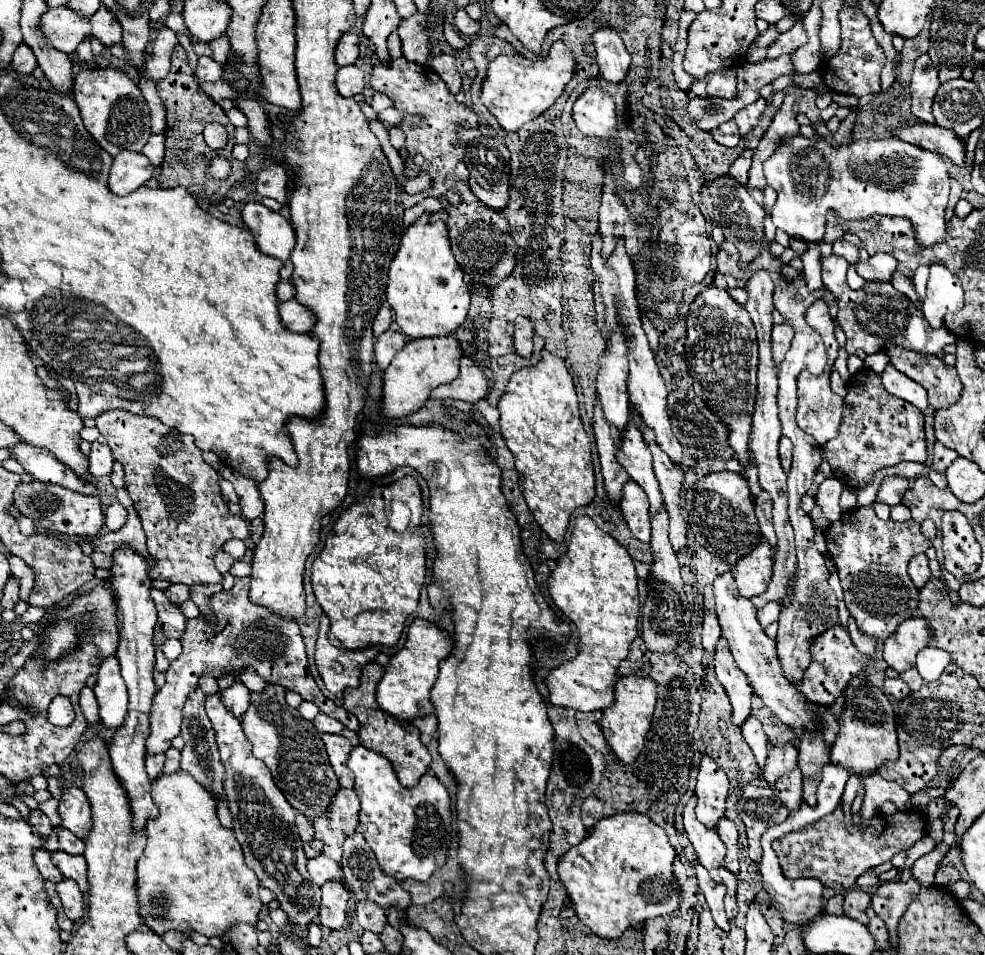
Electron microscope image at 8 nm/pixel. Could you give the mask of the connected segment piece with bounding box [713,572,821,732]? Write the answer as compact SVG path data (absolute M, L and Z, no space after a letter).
M731 572L717 576L713 580L713 588L715 588L715 610L717 610L717 618L719 618L723 636L727 638L729 648L735 656L735 662L749 678L753 690L761 696L765 706L769 710L773 710L773 714L779 716L787 726L791 726L795 730L803 730L803 732L815 730L821 724L819 714L817 714L819 708L815 704L811 704L809 700L805 700L803 694L783 678L781 664L775 656L775 640L767 638L763 628L759 628L753 602L749 598L739 596Z

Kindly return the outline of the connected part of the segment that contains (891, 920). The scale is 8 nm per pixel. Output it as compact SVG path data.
M909 878L907 882L879 884L871 894L871 906L887 924L889 936L897 938L897 922L907 910L907 904L919 894L919 890L921 890L919 880Z

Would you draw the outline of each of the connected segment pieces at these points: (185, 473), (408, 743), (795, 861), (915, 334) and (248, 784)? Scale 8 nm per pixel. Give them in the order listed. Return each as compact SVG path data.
M107 410L99 414L95 422L99 432L107 438L107 446L113 450L115 460L121 462L125 470L125 488L133 500L133 508L143 522L143 530L147 534L147 548L157 562L157 566L151 568L151 578L167 580L171 584L181 582L187 586L221 582L221 574L213 564L213 556L227 540L245 540L249 536L249 524L239 514L231 514L227 504L221 500L219 474L203 462L201 450L195 446L193 438L175 432L173 428L167 428L157 418L137 416L127 410Z
M375 662L367 664L367 668L363 668L363 674L361 674L361 684L359 688L347 688L343 692L343 708L347 708L351 714L357 716L359 724L361 724L361 730L359 730L359 740L365 748L385 756L393 770L397 772L397 778L403 786L411 788L415 786L421 776L429 770L429 762L431 762L431 754L429 750L421 744L419 740L419 730L409 722L405 724L405 728L401 726L399 720L395 720L393 716L389 716L387 712L379 710L377 702L375 702L375 690L377 690L377 684L379 680L383 678L383 668L377 666Z
M841 804L825 818L817 820L815 824L809 824L807 828L799 832L785 834L783 838L777 838L773 842L773 848L781 860L783 874L789 878L817 878L823 886L833 888L837 894L847 894L853 882L873 866L879 866L887 860L891 860L897 852L903 852L911 848L917 840L921 840L927 834L927 820L921 810L907 810L897 812L893 816L887 814L875 814L869 822L863 826L861 814L851 814L853 826L845 826L845 814Z
M821 256L821 270L823 270L823 284L831 288L831 292L837 296L839 312L837 322L843 328L847 336L845 350L849 354L855 354L855 350L863 352L879 352L889 342L895 342L907 350L931 354L931 326L923 318L921 310L901 292L897 292L889 282L865 282L861 290L851 290L847 286L846 274L849 263L841 256Z
M219 692L207 696L205 710L209 720L215 724L217 746L225 766L223 792L233 816L233 834L243 848L245 862L257 874L261 886L275 892L275 898L287 912L289 920L299 926L309 926L319 916L321 890L317 884L311 884L311 878L307 876L307 858L297 832L295 810L275 786L269 768L261 760L253 758L251 742L243 734L239 718L227 712L225 704L219 700Z

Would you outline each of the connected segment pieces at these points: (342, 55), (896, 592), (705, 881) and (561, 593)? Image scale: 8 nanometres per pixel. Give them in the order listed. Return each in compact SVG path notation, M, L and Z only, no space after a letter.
M347 32L345 36L341 36L339 44L337 44L337 52L335 52L335 60L337 66L349 66L355 64L355 60L359 58L359 38L353 32Z
M865 506L865 508L859 508L855 512L845 512L837 522L833 522L825 530L825 542L827 542L827 550L829 550L831 558L835 560L839 578L841 578L847 610L857 620L859 630L865 632L867 636L873 636L879 640L889 638L897 630L897 626L903 620L911 618L913 612L917 610L919 590L913 586L913 582L907 574L907 564L915 554L921 554L921 552L931 548L931 540L927 540L921 534L921 524L915 520L907 520L907 522L879 520L875 516L873 508Z
M695 864L695 872L697 872L697 880L699 880L699 888L705 894L707 906L713 914L713 920L719 928L723 928L723 932L729 932L729 920L725 916L725 908L723 908L723 898L725 898L725 886L723 884L715 884L709 876L709 872L701 866Z
M581 516L575 520L571 542L567 554L557 560L557 568L549 578L549 592L555 606L577 626L579 630L579 654L575 660L561 664L557 670L549 674L549 702L561 708L573 708L581 712L605 710L615 702L615 682L619 662L627 658L629 646L637 636L637 618L639 618L639 598L637 598L637 576L633 560L625 546L613 540L607 532L597 528L597 524L589 516Z

